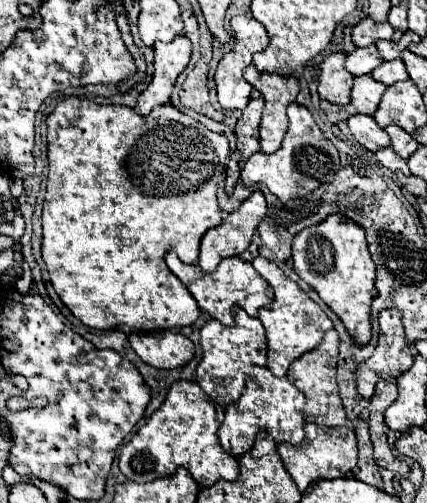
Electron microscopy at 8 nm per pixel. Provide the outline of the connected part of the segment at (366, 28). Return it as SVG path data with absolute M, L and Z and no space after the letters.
M362 18L354 28L352 28L352 42L356 46L370 46L376 40L392 40L392 26L388 22L374 22L372 18Z

